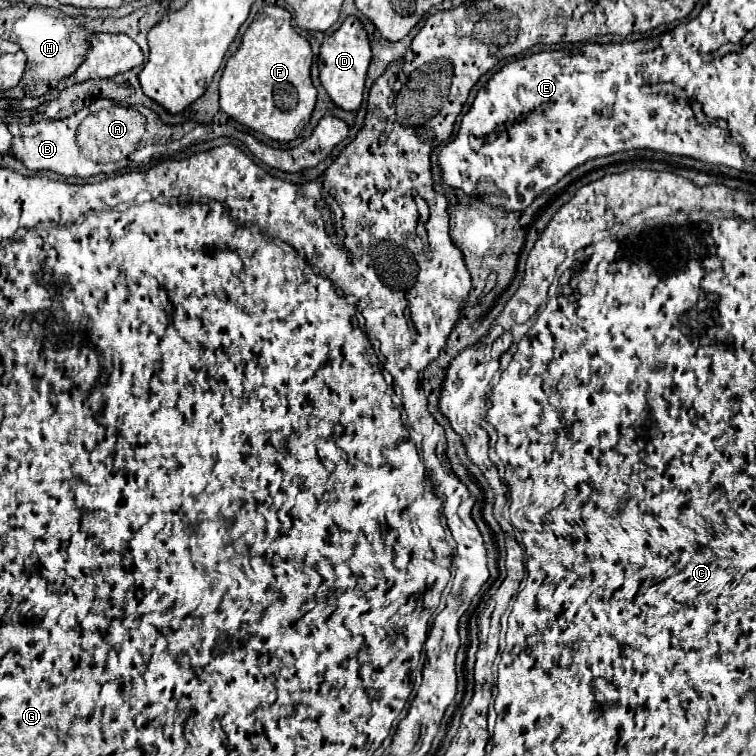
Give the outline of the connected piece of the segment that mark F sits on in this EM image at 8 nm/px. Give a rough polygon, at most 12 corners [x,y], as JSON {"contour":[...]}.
{"contour":[[265,6],[227,60],[221,110],[277,142],[315,108],[313,52]]}

